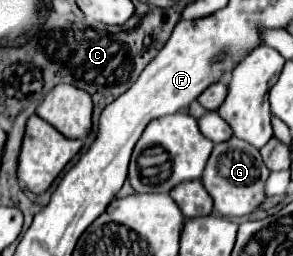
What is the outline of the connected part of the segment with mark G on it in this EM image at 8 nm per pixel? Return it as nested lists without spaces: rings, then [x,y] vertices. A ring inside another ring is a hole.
[[[232,137],[224,143],[214,145],[214,151],[202,175],[202,183],[214,199],[214,209],[222,217],[230,219],[230,217],[244,217],[254,213],[268,199],[264,191],[268,175],[270,175],[270,169],[266,167],[266,163],[262,163],[260,151],[246,141]]]

